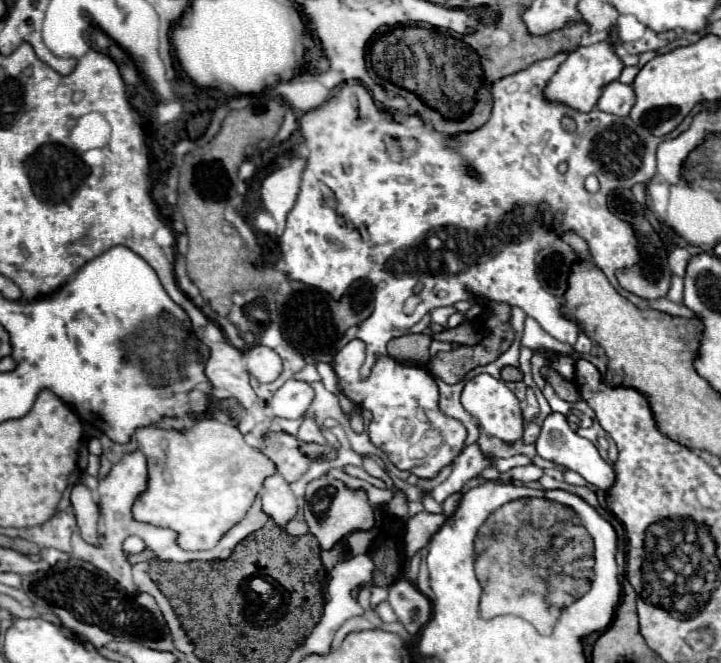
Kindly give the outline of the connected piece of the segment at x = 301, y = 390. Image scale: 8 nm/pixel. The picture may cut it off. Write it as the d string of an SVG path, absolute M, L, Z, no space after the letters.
M287 380L271 398L273 414L279 418L301 418L311 406L315 392L311 384L303 380Z

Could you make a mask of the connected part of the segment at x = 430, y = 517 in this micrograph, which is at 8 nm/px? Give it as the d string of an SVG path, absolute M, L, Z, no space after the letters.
M419 512L411 516L407 522L407 532L405 532L407 558L411 558L421 548L425 548L429 544L429 538L443 526L445 520L447 520L445 514L429 514L429 512Z

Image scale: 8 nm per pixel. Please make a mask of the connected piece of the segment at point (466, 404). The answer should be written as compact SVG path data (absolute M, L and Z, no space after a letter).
M477 374L471 380L467 380L463 392L461 392L461 404L463 408L479 422L481 430L489 436L495 436L503 442L515 442L523 436L523 416L517 396L505 386L503 380L493 378L491 374Z

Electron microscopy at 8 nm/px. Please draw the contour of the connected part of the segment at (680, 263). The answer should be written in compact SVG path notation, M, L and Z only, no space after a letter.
M673 248L669 252L669 268L671 268L671 272L677 274L677 276L685 276L685 266L687 266L689 258L691 256L689 256L689 252L685 248Z

